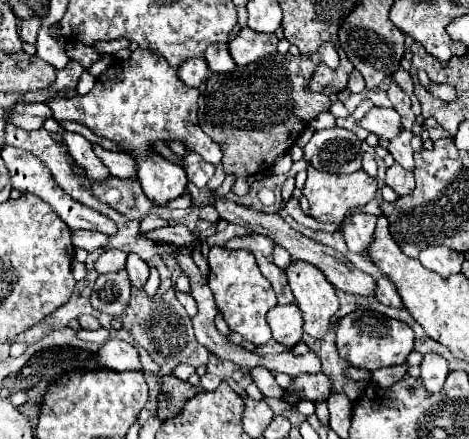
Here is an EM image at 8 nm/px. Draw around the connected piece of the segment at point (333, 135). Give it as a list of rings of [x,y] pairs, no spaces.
[[[343,127],[315,131],[303,151],[307,163],[311,163],[317,171],[353,173],[361,169],[361,141],[355,133]]]

